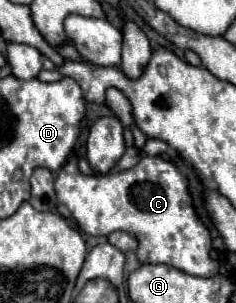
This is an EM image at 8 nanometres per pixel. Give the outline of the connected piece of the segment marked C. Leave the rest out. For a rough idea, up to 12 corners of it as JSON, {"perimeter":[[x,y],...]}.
{"perimeter":[[161,156],[55,180],[85,234],[137,238],[143,264],[211,278],[189,180]]}

